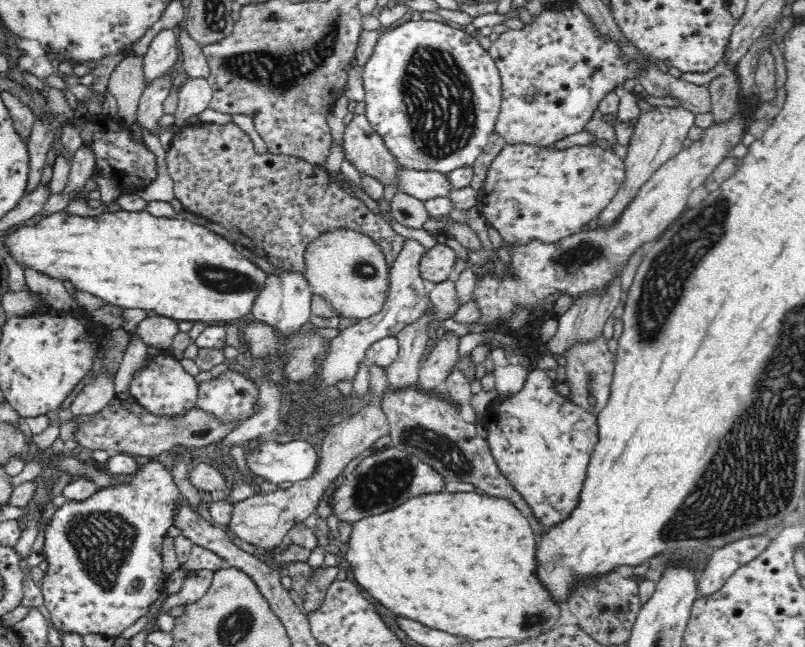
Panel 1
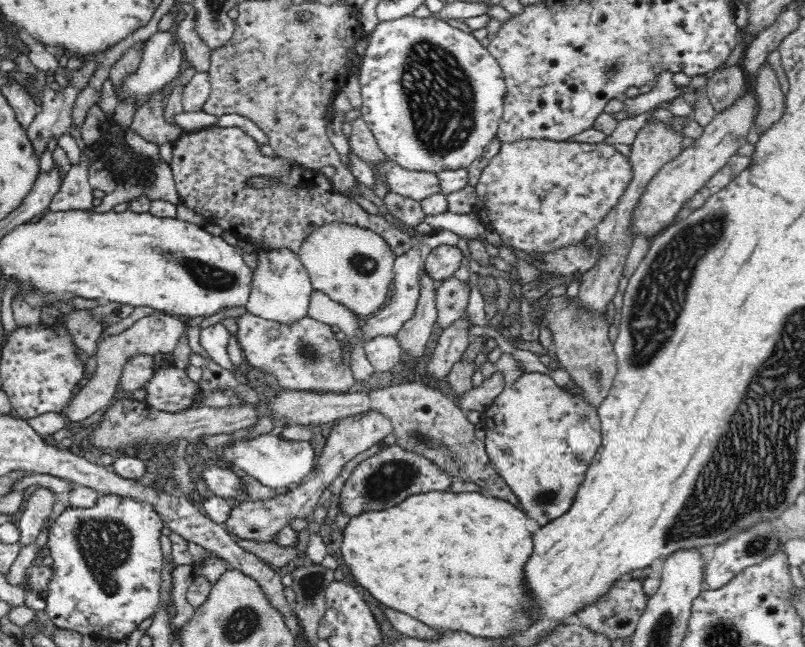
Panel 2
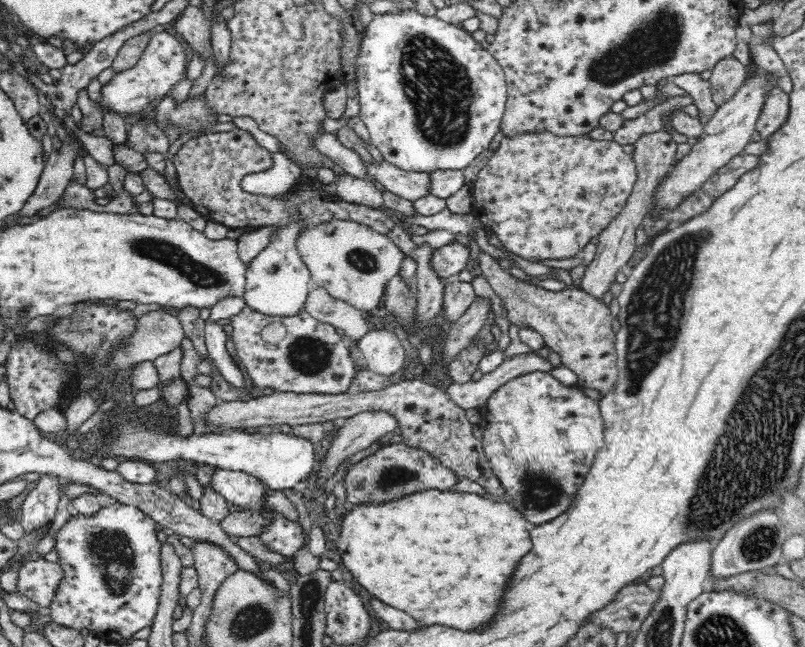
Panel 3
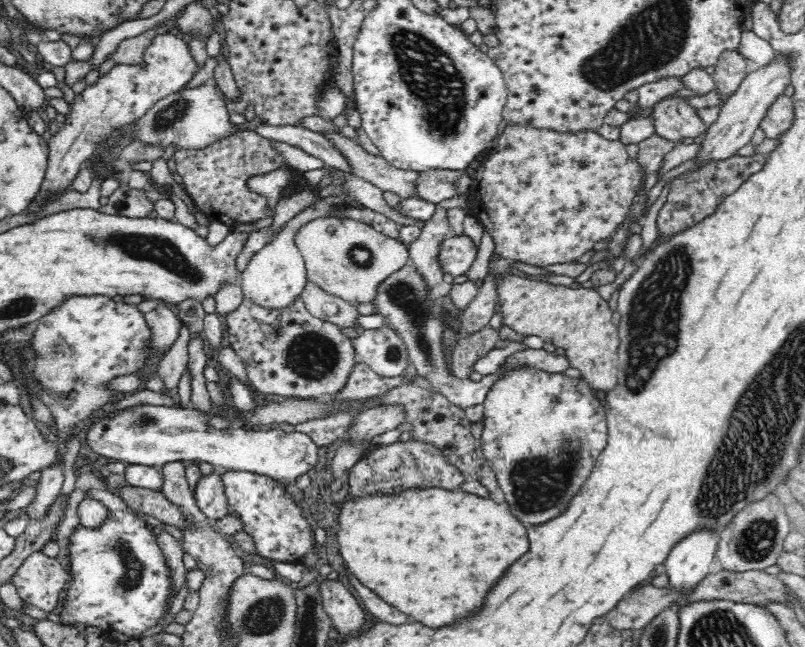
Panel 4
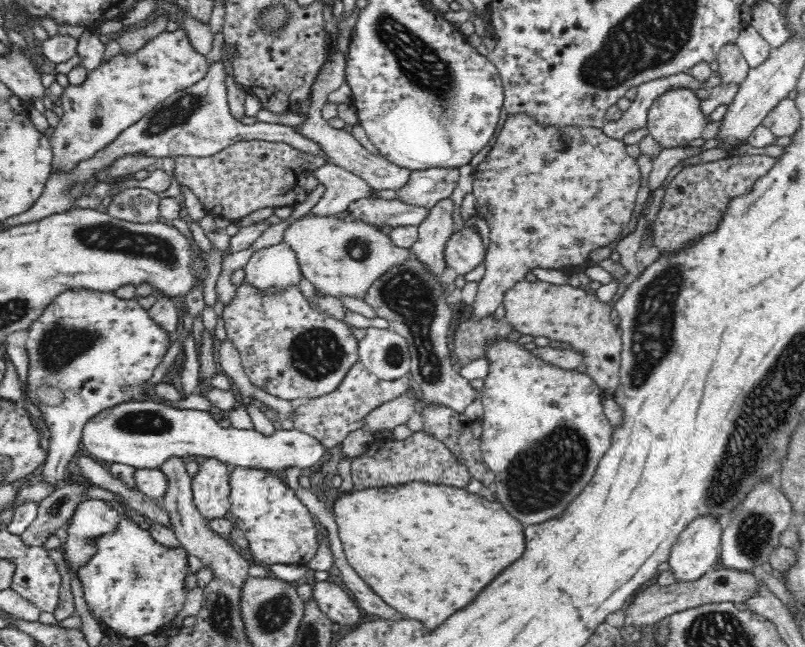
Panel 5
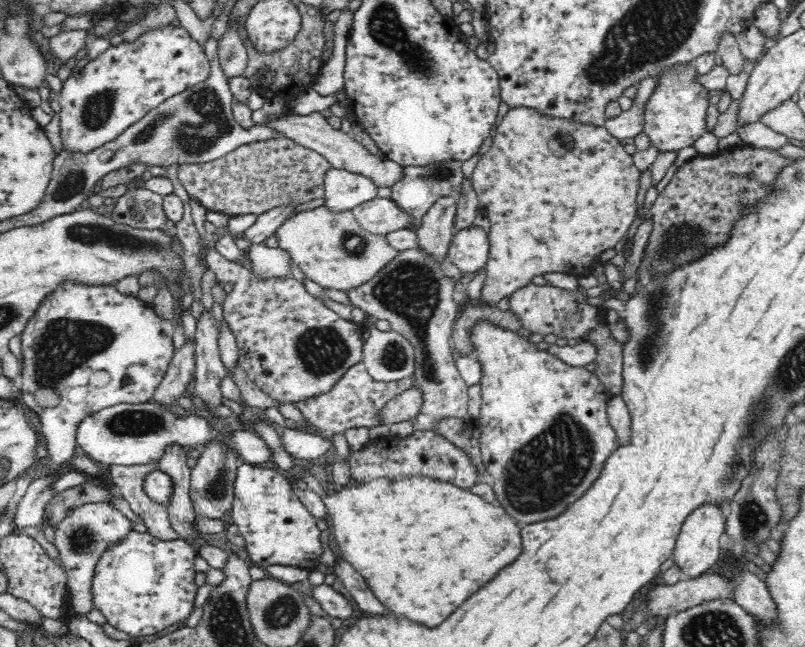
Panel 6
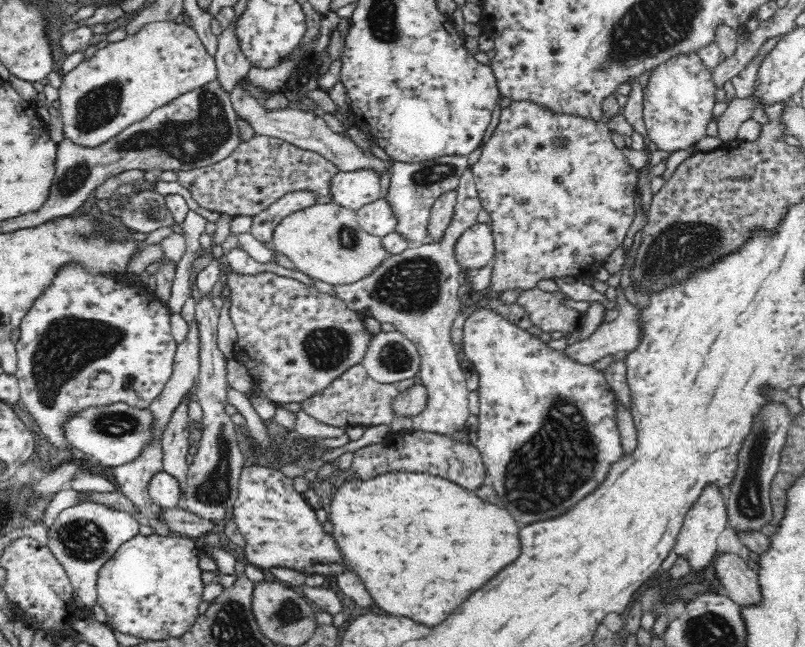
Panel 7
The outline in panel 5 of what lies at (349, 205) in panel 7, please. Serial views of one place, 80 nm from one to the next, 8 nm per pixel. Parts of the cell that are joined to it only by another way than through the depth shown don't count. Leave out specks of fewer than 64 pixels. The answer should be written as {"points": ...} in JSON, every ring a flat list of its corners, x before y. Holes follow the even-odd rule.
{"points":[[324,163,312,170,316,181,324,184,325,192,310,209,310,215,337,215,347,211,348,204,366,198,371,186,359,176,334,163]]}

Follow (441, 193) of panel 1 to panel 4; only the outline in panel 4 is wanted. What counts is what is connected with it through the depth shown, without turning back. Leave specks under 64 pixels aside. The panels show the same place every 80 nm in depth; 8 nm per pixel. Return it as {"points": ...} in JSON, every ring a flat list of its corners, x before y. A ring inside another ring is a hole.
{"points":[[339,132,327,134,336,148,348,159,353,168,353,174,374,183,383,192,396,193,400,198,407,199,417,196,415,184,419,173,400,170,392,166,381,155,372,155,358,145,354,140,340,135]]}

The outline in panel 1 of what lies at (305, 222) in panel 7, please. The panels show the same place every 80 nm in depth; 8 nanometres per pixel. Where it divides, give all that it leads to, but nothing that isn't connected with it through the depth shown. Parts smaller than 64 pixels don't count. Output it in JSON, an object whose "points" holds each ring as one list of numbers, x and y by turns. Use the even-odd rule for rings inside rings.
{"points":[[346,228,327,231,326,234,319,235,314,242,307,246,305,259,305,277,313,294,324,298,326,303,330,303,332,309,340,318,358,319,360,321,371,318,371,316,378,314,382,310,389,289,388,267,390,264,385,261,384,251,369,235]]}

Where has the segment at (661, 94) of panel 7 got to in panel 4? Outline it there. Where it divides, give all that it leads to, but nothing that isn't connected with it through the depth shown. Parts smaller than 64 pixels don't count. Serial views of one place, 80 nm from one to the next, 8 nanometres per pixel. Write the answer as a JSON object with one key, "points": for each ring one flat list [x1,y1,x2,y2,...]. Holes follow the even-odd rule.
{"points":[[682,97,662,99,654,106,654,128,656,134,669,142,680,142,681,138,696,138,704,134,707,125,698,117,696,110]]}

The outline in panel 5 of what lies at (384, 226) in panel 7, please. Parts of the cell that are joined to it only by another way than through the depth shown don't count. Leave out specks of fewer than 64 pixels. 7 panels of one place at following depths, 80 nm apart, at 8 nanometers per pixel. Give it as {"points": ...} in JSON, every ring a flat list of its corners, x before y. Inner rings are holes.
{"points":[[380,197,360,198,348,204,347,211,354,217,371,224,378,229,382,224,392,228,397,226,418,226,429,213,430,208,408,204,403,200,384,200]]}

